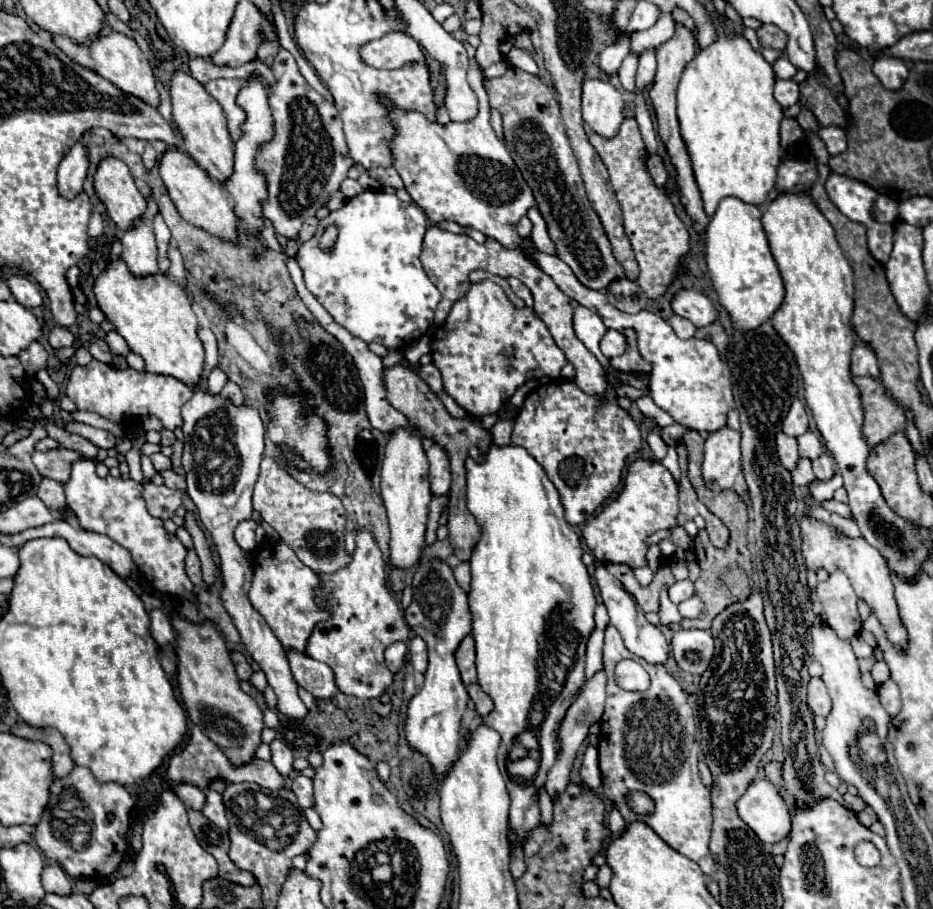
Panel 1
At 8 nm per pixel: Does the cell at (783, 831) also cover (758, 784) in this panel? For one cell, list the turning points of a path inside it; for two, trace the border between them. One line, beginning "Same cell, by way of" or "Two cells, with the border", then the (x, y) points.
Same cell, by way of (769, 808)

